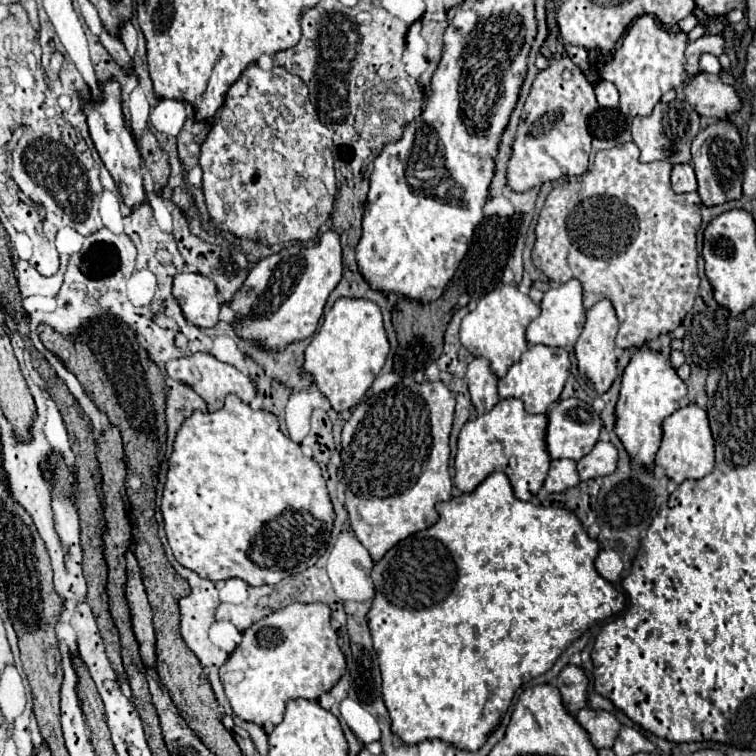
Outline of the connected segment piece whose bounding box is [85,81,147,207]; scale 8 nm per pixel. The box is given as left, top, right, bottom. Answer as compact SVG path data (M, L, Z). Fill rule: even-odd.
M109 81L103 89L101 89L101 101L99 103L91 103L89 107L85 107L87 113L87 123L89 123L89 133L93 137L93 143L101 155L103 165L109 169L121 197L123 203L127 207L139 207L147 203L147 193L143 187L143 173L141 173L141 155L135 147L135 141L131 137L131 133L125 129L123 123L123 113L121 113L121 101L119 101L119 85L115 81Z

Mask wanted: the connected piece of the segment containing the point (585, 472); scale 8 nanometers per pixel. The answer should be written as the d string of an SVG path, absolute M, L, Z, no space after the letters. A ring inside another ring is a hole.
M599 441L591 453L587 453L583 459L577 461L577 471L579 471L581 481L605 477L605 475L615 473L617 461L619 461L619 455L617 455L615 445Z

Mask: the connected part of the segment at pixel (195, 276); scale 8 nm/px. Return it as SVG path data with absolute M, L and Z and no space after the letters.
M179 273L173 281L173 295L183 315L197 327L215 327L221 301L215 283L201 273Z

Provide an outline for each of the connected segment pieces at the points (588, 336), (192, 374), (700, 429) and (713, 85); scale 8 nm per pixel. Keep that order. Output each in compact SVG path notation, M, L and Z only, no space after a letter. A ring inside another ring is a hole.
M601 299L591 309L587 309L585 329L583 329L583 333L575 345L575 357L577 357L579 373L585 375L593 383L593 387L599 395L605 393L617 377L617 355L615 355L617 329L619 329L619 321L615 317L613 303L609 299Z
M199 351L199 353L193 353L193 355L181 357L181 359L171 359L171 361L167 361L165 369L167 369L167 375L171 379L177 379L177 381L189 385L213 409L221 409L223 407L223 401L225 401L225 397L229 393L239 395L243 403L251 403L253 397L255 397L255 387L253 387L251 379L245 373L241 373L237 367L233 367L229 363L217 361L211 353Z
M697 405L677 409L663 421L663 439L655 457L655 465L661 465L671 481L677 485L687 479L703 479L715 467L715 441L709 429L707 413Z
M699 73L691 79L687 87L687 103L691 103L699 115L721 119L741 107L735 87L721 83L717 75L709 73Z

